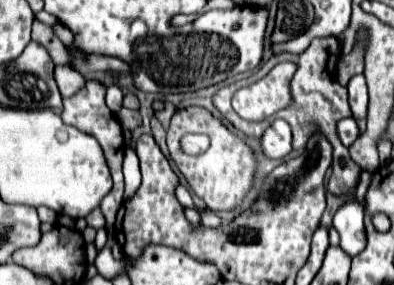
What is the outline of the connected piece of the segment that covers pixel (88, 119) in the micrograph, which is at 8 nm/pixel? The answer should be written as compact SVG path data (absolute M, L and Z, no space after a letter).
M86 81L86 85L84 85L74 97L64 99L64 111L62 111L60 117L64 119L64 123L68 123L68 125L72 125L72 127L76 127L76 129L80 129L80 131L92 135L92 137L100 143L100 147L102 147L102 151L104 151L104 155L106 155L106 161L108 161L108 167L110 167L110 173L112 173L114 187L112 187L112 191L102 199L100 209L102 209L104 219L106 219L106 229L110 231L110 229L114 227L116 211L118 211L120 203L124 203L122 157L124 157L124 147L126 147L126 145L124 145L124 137L122 137L122 127L120 127L120 123L118 123L116 115L106 107L104 95L106 95L106 87L104 87L102 83L98 83L98 81Z

